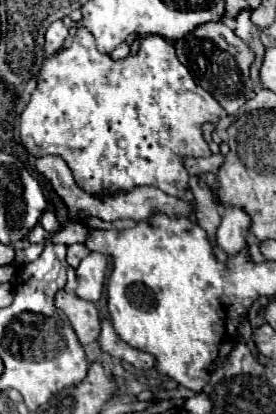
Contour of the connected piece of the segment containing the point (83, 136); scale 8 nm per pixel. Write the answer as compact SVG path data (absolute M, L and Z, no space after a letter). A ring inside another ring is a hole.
M81 26L81 28L77 28L77 34L75 34L75 40L73 40L71 48L59 50L57 54L53 54L51 58L45 60L45 64L41 68L41 74L39 74L37 88L31 94L31 100L29 100L29 104L25 106L25 110L23 110L21 118L19 118L19 136L21 136L21 144L25 146L25 150L29 154L37 156L37 158L45 156L45 154L61 154L61 158L69 164L77 186L81 186L89 194L101 194L101 190L105 190L105 186L109 186L109 190L133 190L135 186L155 186L155 188L161 188L165 194L179 198L179 196L183 196L189 190L189 184L187 184L189 182L189 174L187 174L187 170L183 166L183 158L189 158L189 156L193 156L193 158L211 156L209 146L203 140L201 126L203 126L203 122L217 122L221 110L223 108L219 106L219 102L209 92L205 92L201 86L197 86L193 82L193 78L189 76L189 70L179 62L179 58L175 54L175 48L173 48L173 44L169 40L165 40L161 36L145 36L137 56L127 56L125 60L115 62L115 60L111 60L109 56L101 54L95 48L93 36L89 34L89 30L85 30L85 26Z

